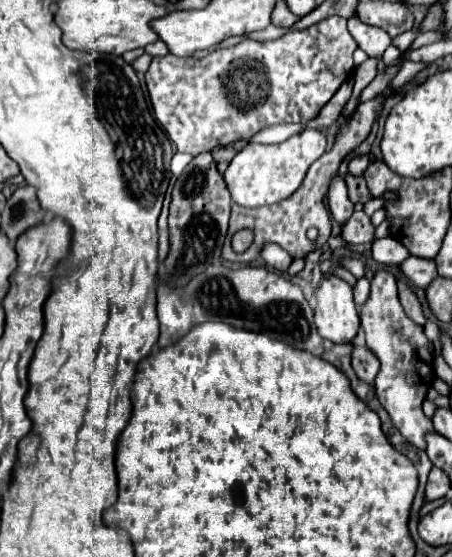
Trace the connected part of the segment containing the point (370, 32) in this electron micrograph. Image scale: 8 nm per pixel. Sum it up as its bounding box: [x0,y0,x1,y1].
[348,17,392,73]

